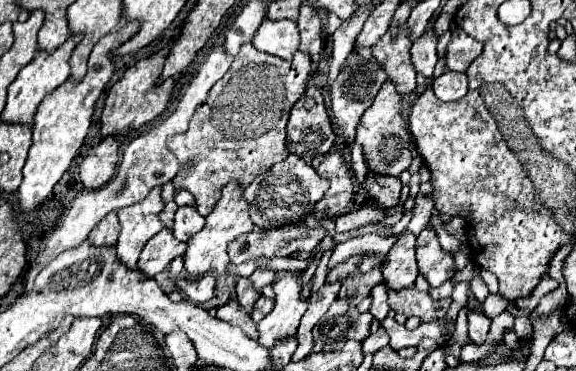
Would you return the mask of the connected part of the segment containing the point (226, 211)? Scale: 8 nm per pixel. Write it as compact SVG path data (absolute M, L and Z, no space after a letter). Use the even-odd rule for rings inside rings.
M228 184L222 190L220 202L212 210L212 214L206 218L204 228L188 240L188 250L184 254L184 268L190 276L204 276L208 272L224 274L228 270L228 262L230 262L228 254L226 254L228 244L232 240L236 240L238 236L252 232L254 224L248 216L248 202L242 198L242 192L244 192L244 188L240 184Z

